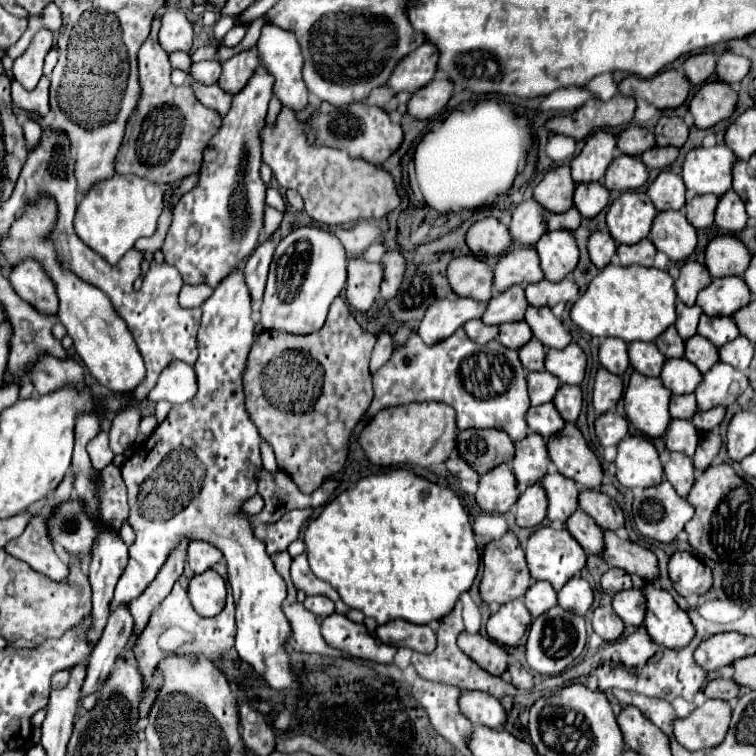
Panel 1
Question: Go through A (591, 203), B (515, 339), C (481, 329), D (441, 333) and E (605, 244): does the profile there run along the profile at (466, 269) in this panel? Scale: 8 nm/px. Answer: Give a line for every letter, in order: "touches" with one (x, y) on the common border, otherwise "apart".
A: apart
B: apart
C: apart
D: touches (472, 298)
E: apart

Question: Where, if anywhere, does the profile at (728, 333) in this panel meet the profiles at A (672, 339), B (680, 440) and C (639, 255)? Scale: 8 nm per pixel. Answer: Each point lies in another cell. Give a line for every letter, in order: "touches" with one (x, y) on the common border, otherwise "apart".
A: apart
B: apart
C: apart

